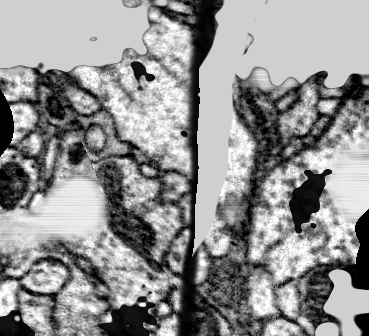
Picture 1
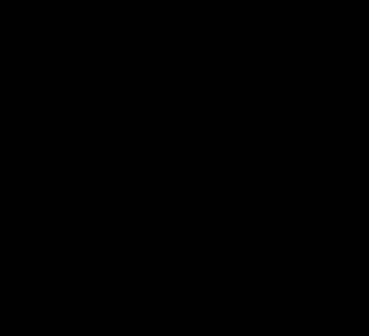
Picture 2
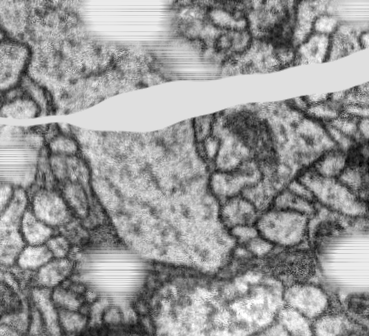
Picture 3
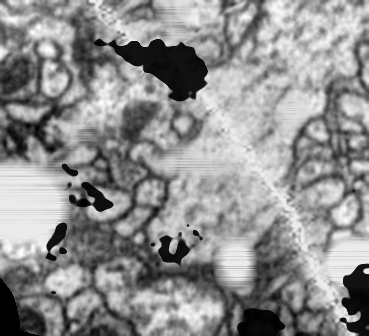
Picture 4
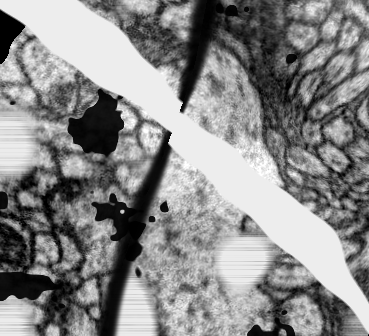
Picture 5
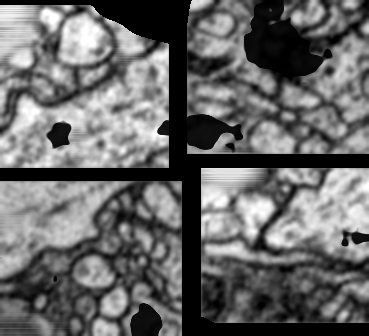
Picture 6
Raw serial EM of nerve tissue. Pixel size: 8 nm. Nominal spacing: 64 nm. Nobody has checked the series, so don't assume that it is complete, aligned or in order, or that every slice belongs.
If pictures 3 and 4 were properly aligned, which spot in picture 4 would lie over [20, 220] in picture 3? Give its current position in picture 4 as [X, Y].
[358, 202]

